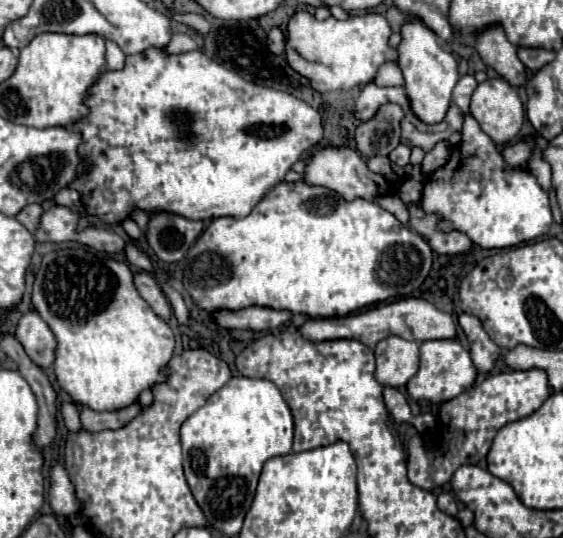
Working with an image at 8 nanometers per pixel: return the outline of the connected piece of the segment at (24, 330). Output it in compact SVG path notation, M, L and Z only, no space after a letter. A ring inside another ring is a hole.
M36 311L22 315L22 319L16 327L16 339L22 343L28 357L36 365L40 365L40 369L52 367L56 339L54 339L50 327L44 323L44 319Z

